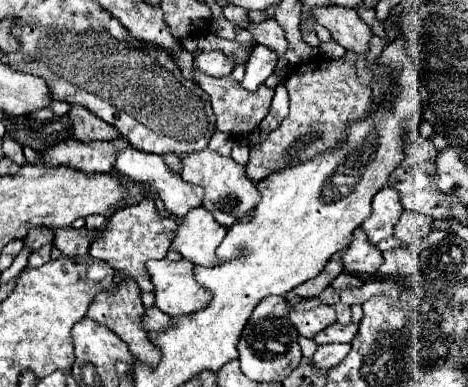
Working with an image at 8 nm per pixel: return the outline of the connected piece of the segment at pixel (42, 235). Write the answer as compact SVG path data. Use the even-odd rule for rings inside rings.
M33 228L33 232L29 232L29 236L25 236L23 242L25 242L27 250L35 252L41 246L49 244L51 240L53 240L53 230L49 230L49 228Z

